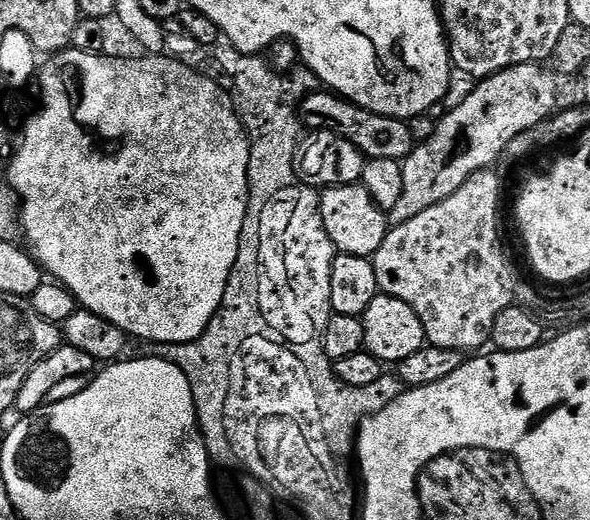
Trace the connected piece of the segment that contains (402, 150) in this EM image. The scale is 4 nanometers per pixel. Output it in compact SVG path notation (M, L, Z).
M322 91L311 93L299 105L299 117L308 125L308 130L335 133L339 137L349 139L363 152L367 159L391 159L403 162L415 150L417 142L411 134L411 125L406 120L397 117L386 117L363 109L340 97L338 93Z

